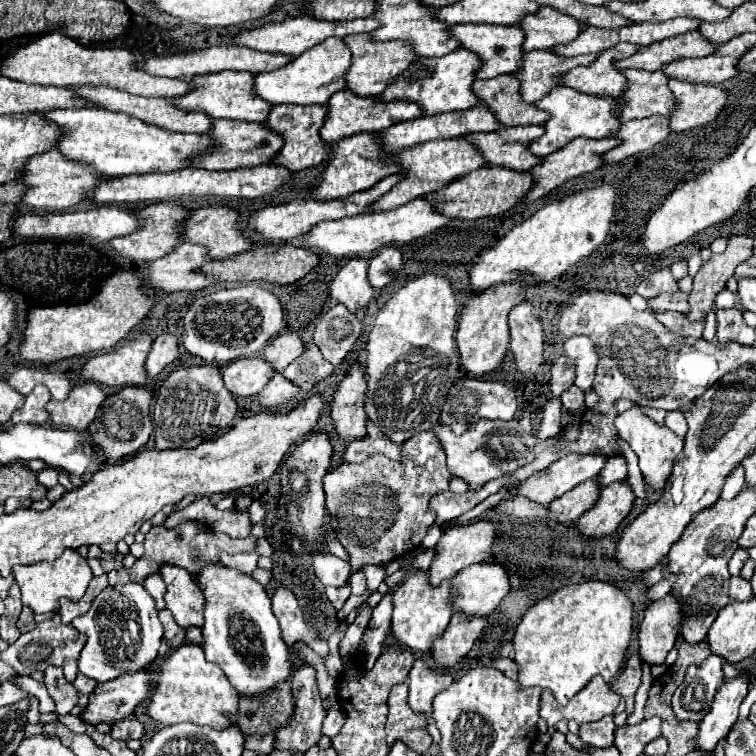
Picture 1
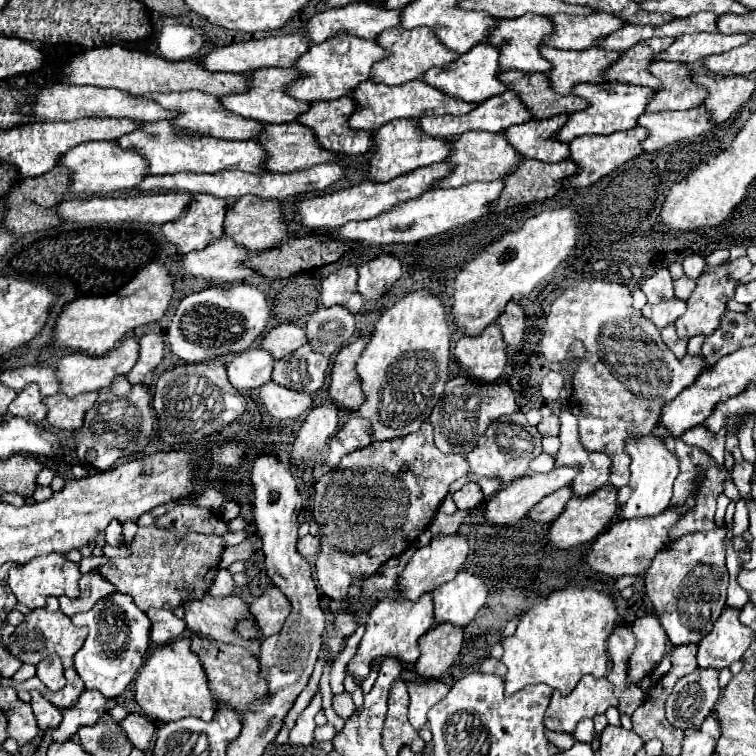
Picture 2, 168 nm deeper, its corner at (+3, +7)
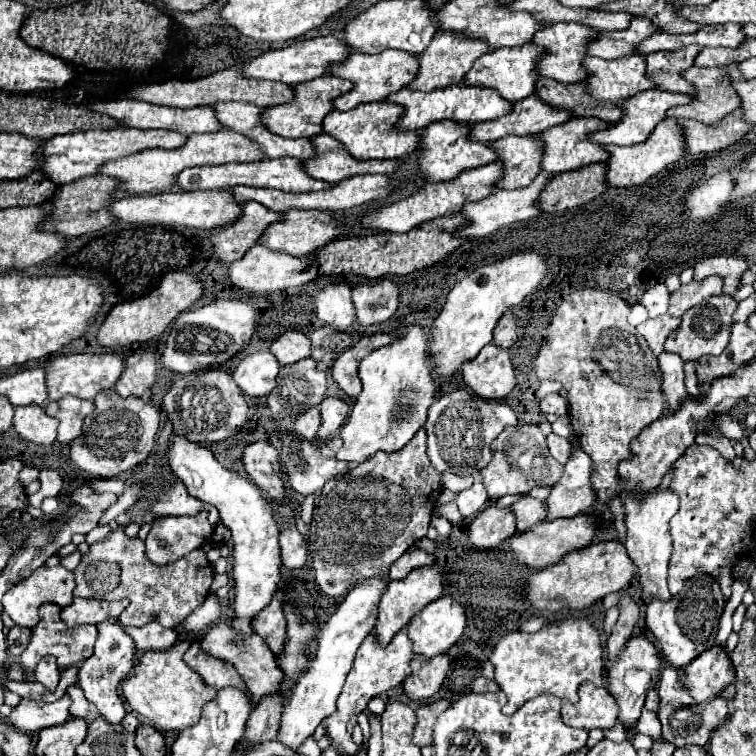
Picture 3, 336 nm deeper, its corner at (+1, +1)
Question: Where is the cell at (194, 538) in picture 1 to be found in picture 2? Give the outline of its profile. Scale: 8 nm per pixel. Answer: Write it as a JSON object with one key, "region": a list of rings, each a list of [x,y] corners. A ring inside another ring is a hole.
{"region":[[[152,524],[148,528],[138,528],[134,542],[130,544],[130,550],[132,550],[130,558],[112,560],[100,566],[98,570],[108,582],[112,582],[118,588],[118,592],[130,594],[136,606],[148,612],[150,608],[180,606],[182,590],[188,592],[188,596],[202,598],[214,582],[226,546],[224,546],[224,538],[216,534],[186,532],[182,538],[176,538],[176,532],[168,532]]]}

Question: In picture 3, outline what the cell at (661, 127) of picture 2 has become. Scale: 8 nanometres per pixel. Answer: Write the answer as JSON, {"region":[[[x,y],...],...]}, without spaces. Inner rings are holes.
{"region":[[[742,110],[726,116],[720,126],[706,126],[694,120],[678,120],[684,126],[686,134],[686,152],[690,154],[712,154],[720,150],[728,150],[738,144],[752,126],[746,124]]]}

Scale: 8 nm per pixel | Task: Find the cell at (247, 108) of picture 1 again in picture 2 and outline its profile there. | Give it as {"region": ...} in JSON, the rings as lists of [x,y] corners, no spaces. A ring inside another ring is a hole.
{"region":[[[260,68],[260,72],[248,74],[248,92],[234,94],[234,96],[222,96],[220,102],[224,102],[224,108],[228,108],[234,114],[240,114],[244,118],[258,120],[262,124],[282,124],[296,120],[298,114],[306,112],[310,104],[302,100],[294,100],[284,92],[284,86],[292,82],[298,74],[292,68]]]}

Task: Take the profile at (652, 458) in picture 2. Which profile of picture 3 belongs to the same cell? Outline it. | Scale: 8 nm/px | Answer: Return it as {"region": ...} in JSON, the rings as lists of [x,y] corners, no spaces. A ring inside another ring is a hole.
{"region":[[[670,490],[662,492],[644,492],[642,496],[630,496],[624,502],[626,510],[626,528],[628,528],[628,538],[626,538],[626,552],[630,560],[636,564],[636,576],[640,582],[640,590],[646,596],[656,596],[660,600],[670,600],[672,594],[668,590],[666,574],[668,574],[668,560],[672,554],[672,542],[670,542],[670,518],[678,512],[678,496]]]}

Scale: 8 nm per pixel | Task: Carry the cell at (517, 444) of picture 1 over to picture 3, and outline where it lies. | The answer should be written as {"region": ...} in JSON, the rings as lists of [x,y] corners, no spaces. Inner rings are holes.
{"region":[[[518,426],[514,430],[506,430],[498,440],[508,440],[506,446],[494,448],[492,462],[480,470],[482,482],[488,490],[490,500],[498,500],[506,494],[528,494],[536,486],[552,488],[554,482],[562,476],[564,464],[560,464],[546,446],[546,438],[538,426]]]}

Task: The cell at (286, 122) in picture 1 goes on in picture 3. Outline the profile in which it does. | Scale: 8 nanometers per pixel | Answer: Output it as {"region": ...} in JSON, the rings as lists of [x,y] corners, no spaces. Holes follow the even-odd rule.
{"region":[[[394,102],[362,104],[354,110],[348,110],[348,112],[338,112],[338,110],[330,112],[324,118],[324,130],[326,130],[326,134],[338,138],[348,148],[348,152],[358,160],[402,158],[402,156],[416,152],[420,148],[420,134],[418,132],[406,132],[406,130],[396,128],[402,114],[404,114],[402,106],[398,106]]]}

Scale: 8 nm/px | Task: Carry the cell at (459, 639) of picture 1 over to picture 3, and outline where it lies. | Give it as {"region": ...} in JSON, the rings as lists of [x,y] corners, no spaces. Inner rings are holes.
{"region":[[[438,654],[434,658],[414,658],[410,662],[410,668],[412,674],[402,682],[404,692],[410,700],[422,702],[432,698],[440,690],[450,668],[450,660],[446,654]]]}

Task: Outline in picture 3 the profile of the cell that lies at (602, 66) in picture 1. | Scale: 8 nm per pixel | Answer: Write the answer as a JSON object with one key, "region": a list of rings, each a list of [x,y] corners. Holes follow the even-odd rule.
{"region":[[[686,46],[674,52],[652,52],[646,56],[648,76],[658,88],[680,94],[696,94],[696,88],[684,78],[684,72],[694,64],[700,46]]]}

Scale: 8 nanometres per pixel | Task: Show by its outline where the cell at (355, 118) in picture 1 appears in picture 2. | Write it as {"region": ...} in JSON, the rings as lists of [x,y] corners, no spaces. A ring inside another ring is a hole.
{"region":[[[412,80],[402,86],[386,86],[386,84],[374,84],[364,82],[356,86],[356,92],[350,94],[350,98],[356,104],[356,112],[348,118],[348,126],[356,130],[374,130],[380,128],[386,122],[398,120],[398,118],[420,118],[420,116],[442,116],[442,114],[466,114],[476,104],[468,104],[462,100],[454,100],[450,96],[444,96],[440,90],[424,84],[422,80]]]}

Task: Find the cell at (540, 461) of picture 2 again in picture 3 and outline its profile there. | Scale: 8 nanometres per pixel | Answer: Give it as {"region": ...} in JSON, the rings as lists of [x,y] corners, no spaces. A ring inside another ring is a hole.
{"region":[[[550,434],[550,436],[546,438],[546,442],[548,442],[548,448],[550,448],[550,454],[552,454],[558,462],[566,464],[566,462],[570,460],[572,444],[570,444],[568,438],[560,438],[560,436],[556,436],[556,434]]]}

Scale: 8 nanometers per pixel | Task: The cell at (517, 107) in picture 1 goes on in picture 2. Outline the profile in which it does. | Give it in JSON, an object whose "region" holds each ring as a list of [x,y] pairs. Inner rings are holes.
{"region":[[[508,70],[498,76],[508,90],[514,90],[532,118],[552,118],[558,114],[568,114],[584,110],[586,102],[576,96],[560,96],[548,86],[544,74],[528,74],[520,70]]]}

